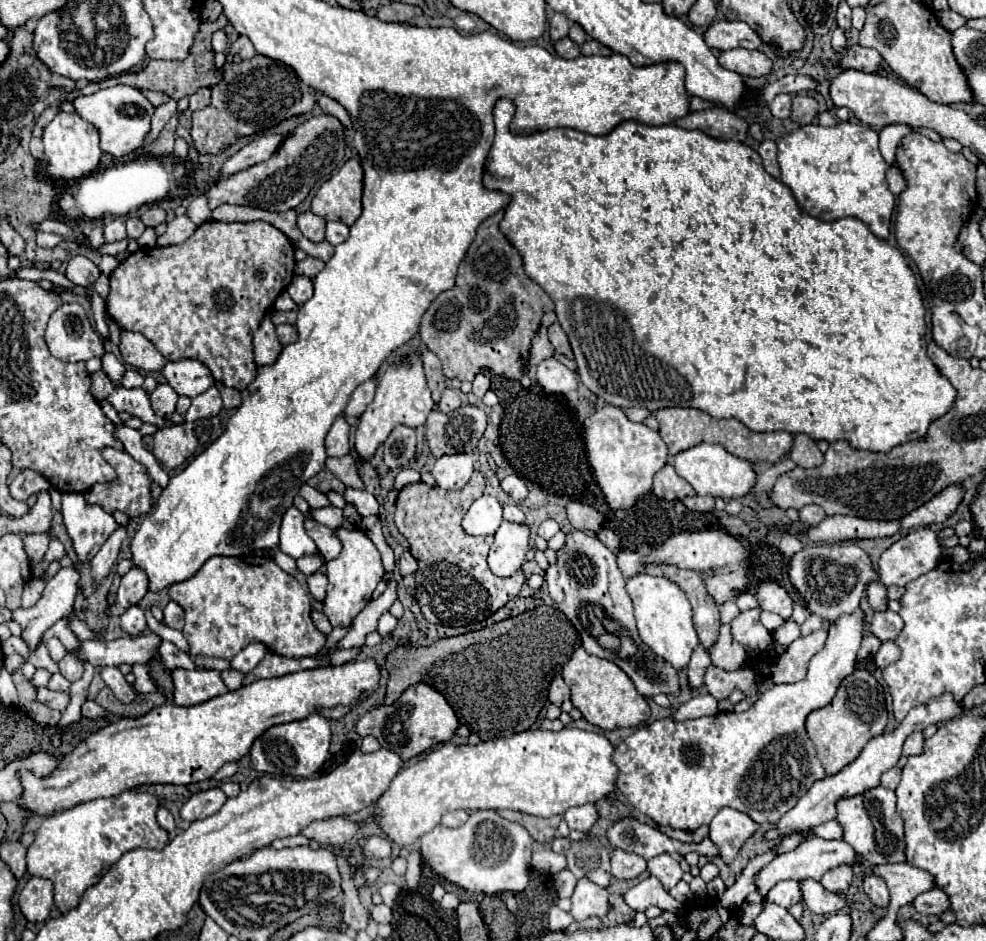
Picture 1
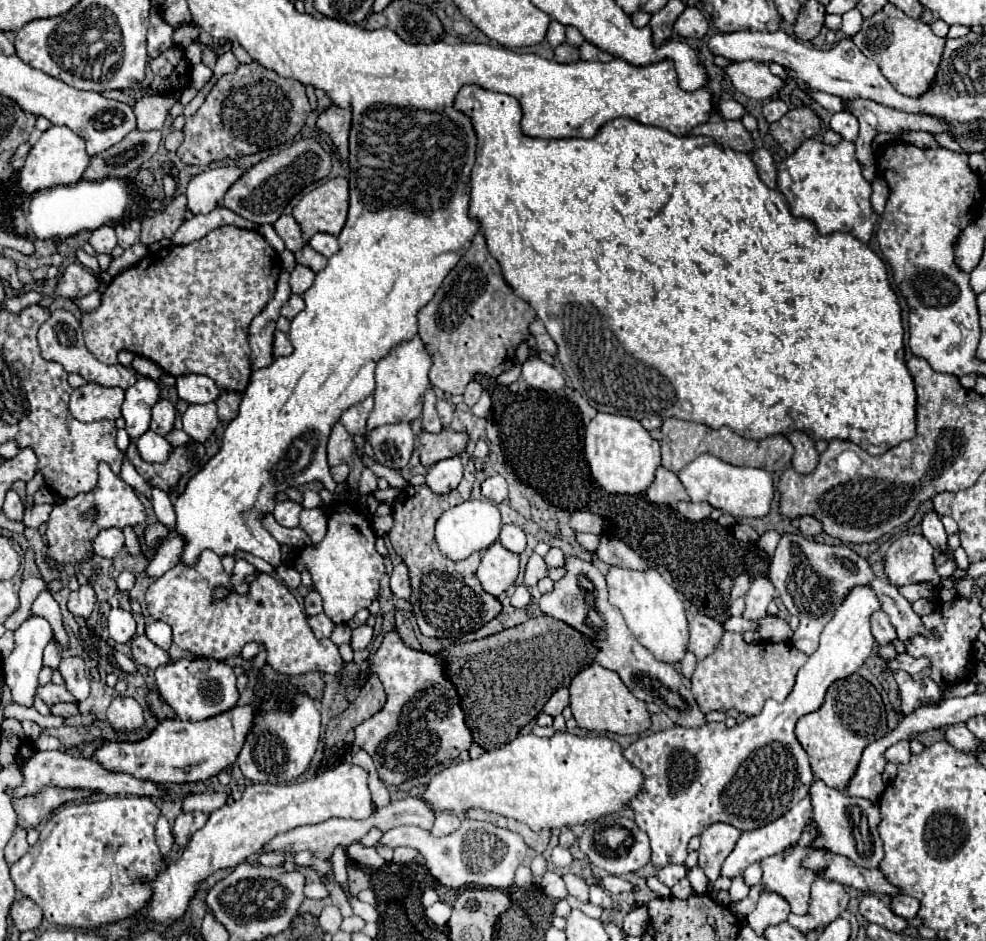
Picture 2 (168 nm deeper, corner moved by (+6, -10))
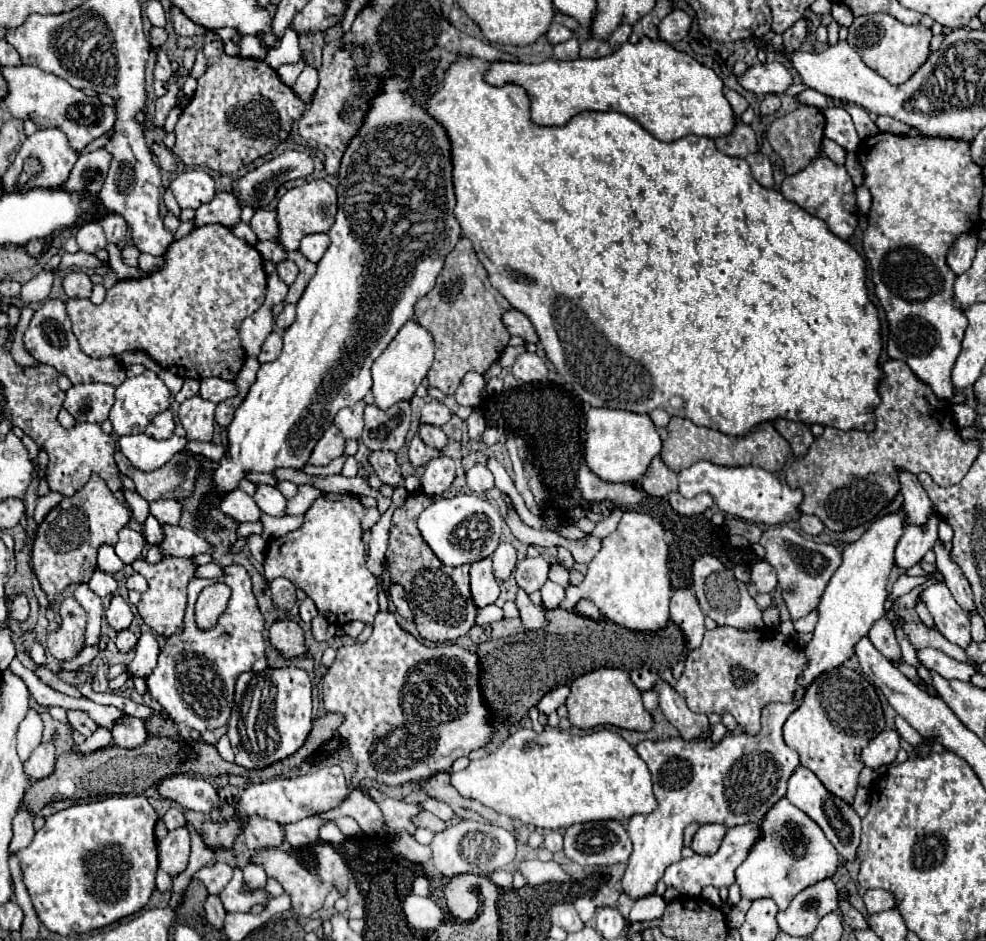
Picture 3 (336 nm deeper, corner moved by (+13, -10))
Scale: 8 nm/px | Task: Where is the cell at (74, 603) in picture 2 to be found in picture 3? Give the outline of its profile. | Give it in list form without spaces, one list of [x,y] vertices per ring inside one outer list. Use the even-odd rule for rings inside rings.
[[[63,598],[59,604],[59,616],[61,626],[57,632],[49,634],[47,650],[57,660],[71,660],[83,648],[87,612],[83,606],[79,606],[79,602],[75,602],[75,598]]]

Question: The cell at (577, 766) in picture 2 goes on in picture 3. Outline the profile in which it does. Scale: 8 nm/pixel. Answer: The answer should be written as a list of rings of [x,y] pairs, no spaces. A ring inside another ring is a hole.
[[[606,727],[591,736],[571,736],[561,728],[545,728],[541,734],[531,728],[519,728],[487,758],[471,760],[465,770],[451,772],[451,786],[463,798],[477,800],[499,814],[545,830],[565,830],[573,824],[593,820],[623,820],[637,812],[647,814],[657,806],[647,764],[639,758],[633,746]]]

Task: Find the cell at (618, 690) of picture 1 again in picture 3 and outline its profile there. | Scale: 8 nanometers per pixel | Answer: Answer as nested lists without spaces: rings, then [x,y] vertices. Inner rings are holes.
[[[599,668],[591,670],[589,674],[579,676],[571,684],[571,694],[567,698],[567,712],[573,726],[581,730],[589,730],[595,726],[617,726],[625,730],[647,732],[653,726],[651,714],[641,704],[641,692],[631,684],[629,674],[615,668]]]

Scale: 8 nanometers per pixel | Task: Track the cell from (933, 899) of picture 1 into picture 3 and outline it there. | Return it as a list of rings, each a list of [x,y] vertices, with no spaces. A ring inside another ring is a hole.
[[[867,890],[863,900],[865,900],[865,906],[867,906],[869,914],[891,910],[891,908],[897,906],[895,896],[891,892],[887,892],[887,890]]]

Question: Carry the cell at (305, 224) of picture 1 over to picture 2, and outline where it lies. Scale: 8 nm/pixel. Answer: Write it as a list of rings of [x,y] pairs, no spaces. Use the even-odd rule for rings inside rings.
[[[286,214],[280,216],[280,218],[272,224],[272,228],[274,228],[274,232],[284,240],[286,248],[292,250],[292,252],[300,250],[300,248],[306,244],[306,242],[302,240],[302,230],[300,230],[298,222],[294,222],[292,216],[286,216]]]

